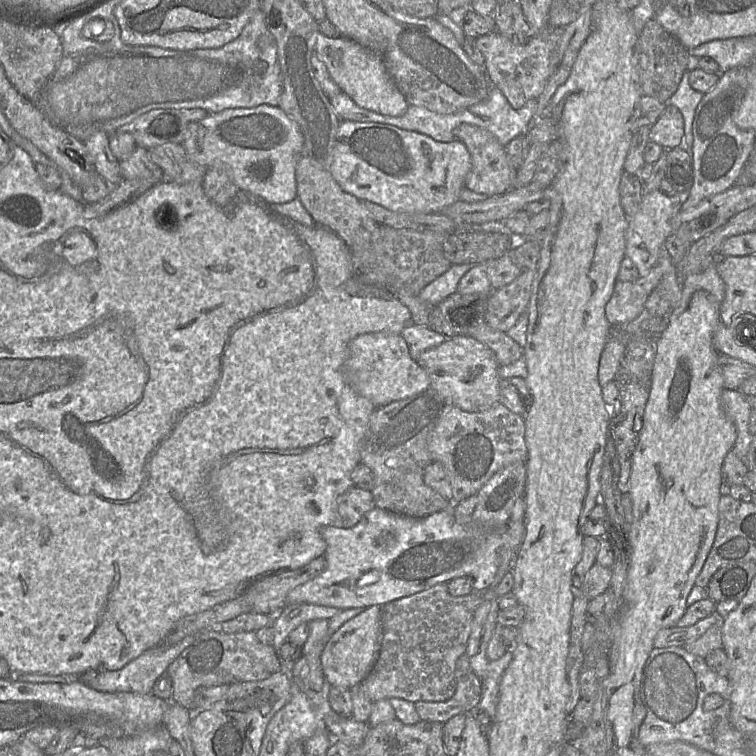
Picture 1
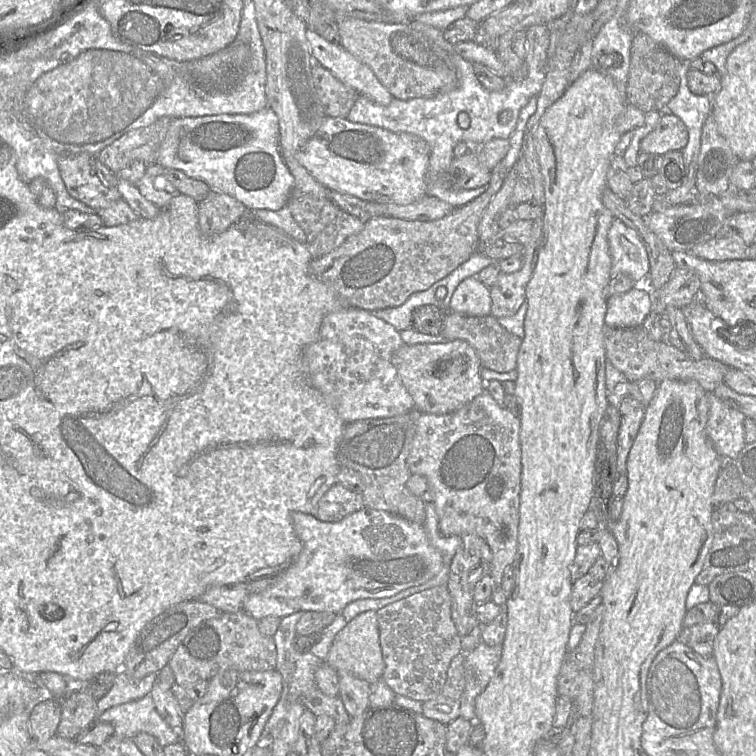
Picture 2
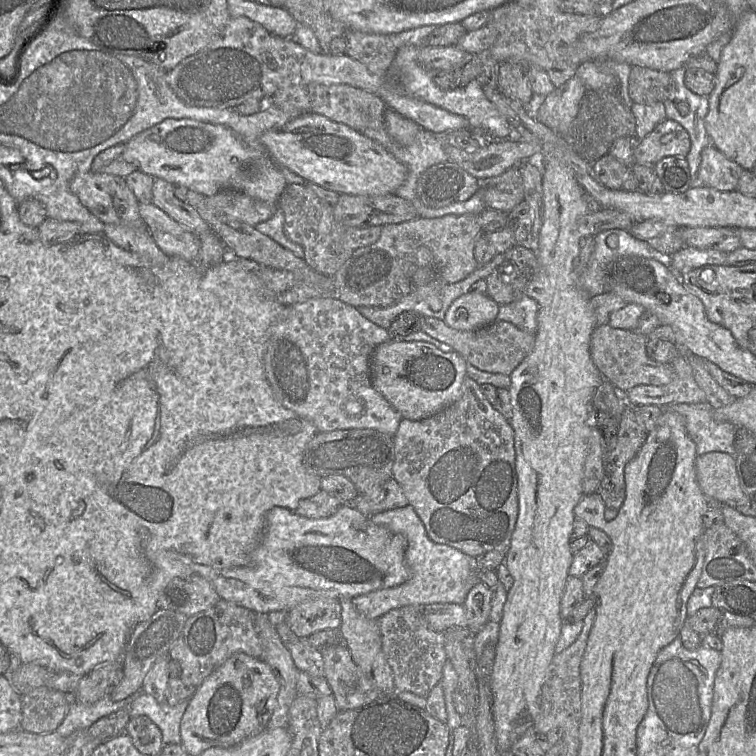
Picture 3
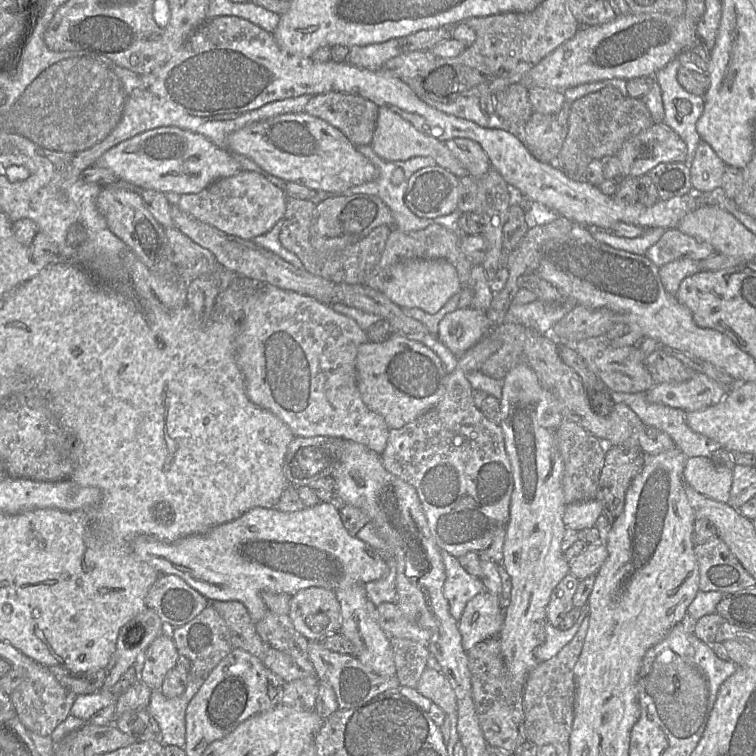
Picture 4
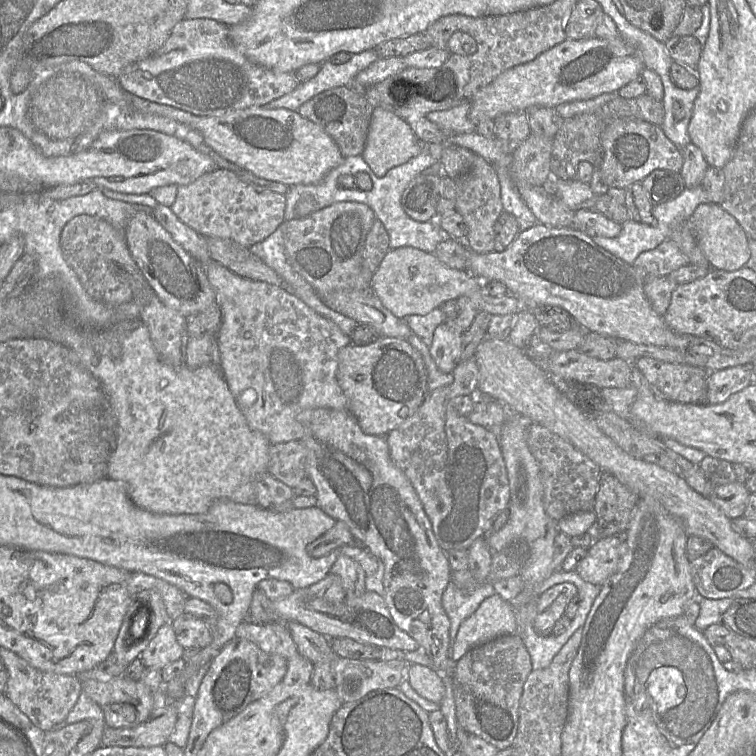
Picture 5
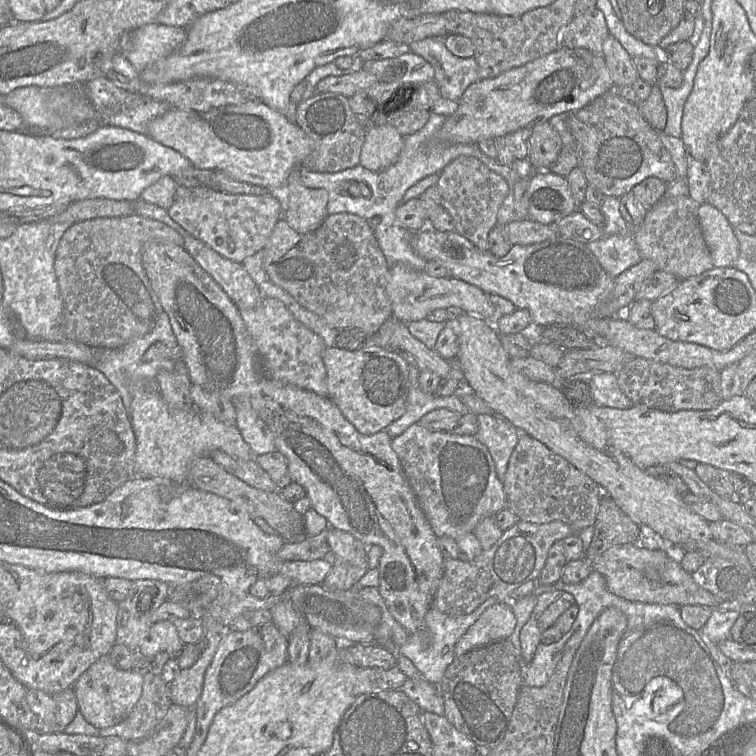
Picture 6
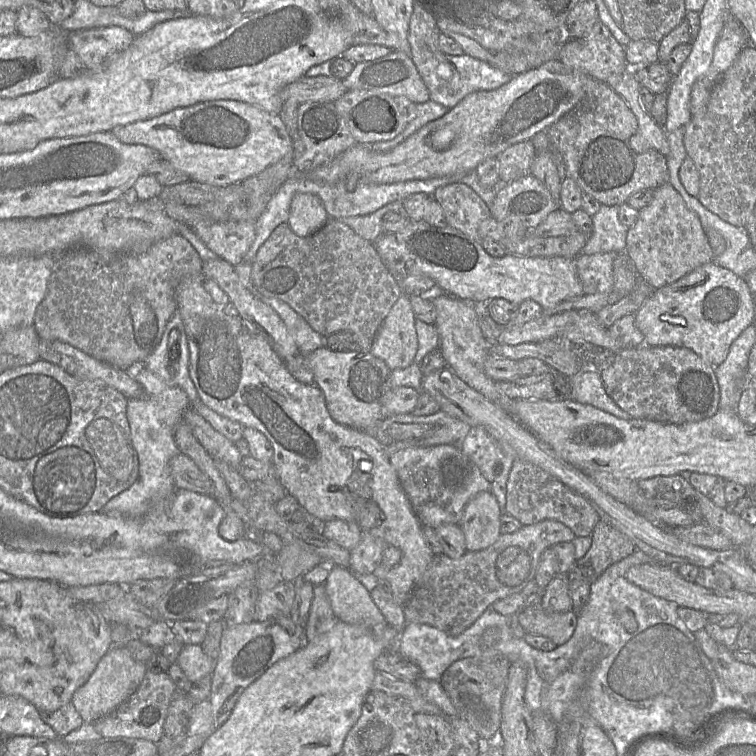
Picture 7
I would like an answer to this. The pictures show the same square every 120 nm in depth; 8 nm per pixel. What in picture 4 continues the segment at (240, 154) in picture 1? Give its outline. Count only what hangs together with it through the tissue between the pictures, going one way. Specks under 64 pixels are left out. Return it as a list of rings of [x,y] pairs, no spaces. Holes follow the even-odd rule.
[[[164,126],[140,133],[106,151],[96,165],[110,169],[119,179],[141,190],[156,190],[162,193],[195,194],[218,179],[230,177],[242,171],[239,163],[228,149],[217,147],[201,134],[174,126]]]

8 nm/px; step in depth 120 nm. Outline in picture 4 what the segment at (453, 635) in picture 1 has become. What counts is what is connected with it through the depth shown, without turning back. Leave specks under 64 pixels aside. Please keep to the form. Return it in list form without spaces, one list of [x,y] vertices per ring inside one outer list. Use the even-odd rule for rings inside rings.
[[[390,638],[390,644],[394,652],[396,677],[400,686],[416,689],[418,681],[427,668],[427,659],[430,652],[426,645],[403,639]]]

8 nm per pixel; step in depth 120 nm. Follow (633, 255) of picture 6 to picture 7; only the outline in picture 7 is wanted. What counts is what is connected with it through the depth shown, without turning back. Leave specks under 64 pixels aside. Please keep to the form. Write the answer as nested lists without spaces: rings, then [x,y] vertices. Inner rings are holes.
[[[607,252],[593,255],[583,254],[576,257],[576,271],[585,295],[596,293],[610,294],[613,288],[613,264],[618,254],[623,255],[624,252]]]

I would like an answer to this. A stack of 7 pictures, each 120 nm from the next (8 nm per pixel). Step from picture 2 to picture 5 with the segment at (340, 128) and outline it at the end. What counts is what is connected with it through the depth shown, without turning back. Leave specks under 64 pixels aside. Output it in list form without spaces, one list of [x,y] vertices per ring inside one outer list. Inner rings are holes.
[[[250,107],[221,116],[197,116],[191,128],[199,131],[205,143],[228,161],[246,169],[259,178],[280,182],[287,186],[315,184],[345,159],[334,140],[317,124],[297,111]]]

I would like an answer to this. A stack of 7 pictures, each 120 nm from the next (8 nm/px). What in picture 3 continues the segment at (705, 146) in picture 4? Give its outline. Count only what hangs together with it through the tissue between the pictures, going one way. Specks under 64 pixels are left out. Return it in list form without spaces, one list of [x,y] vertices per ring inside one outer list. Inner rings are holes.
[[[713,145],[701,152],[697,183],[691,186],[708,186],[719,191],[736,190],[738,180],[744,169],[736,162],[729,160]]]

